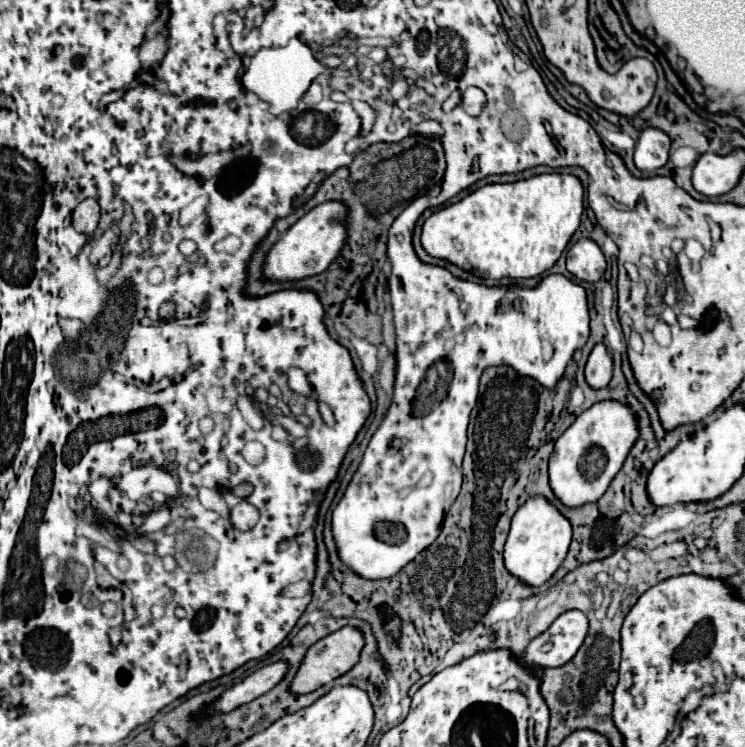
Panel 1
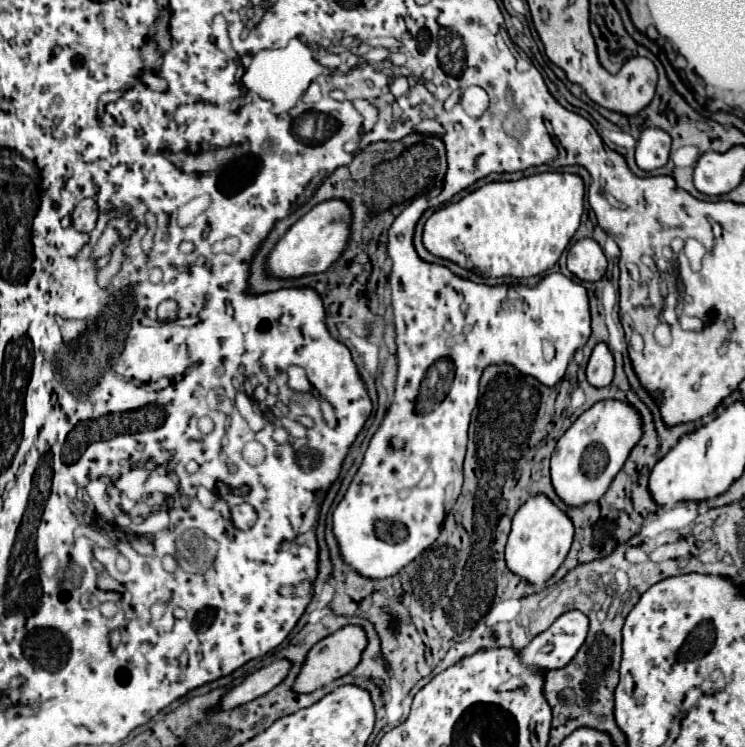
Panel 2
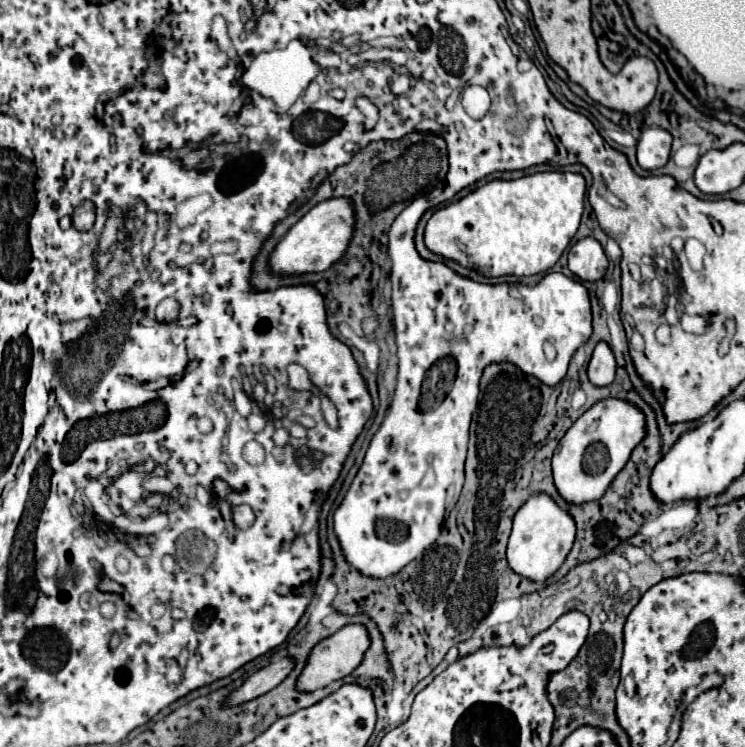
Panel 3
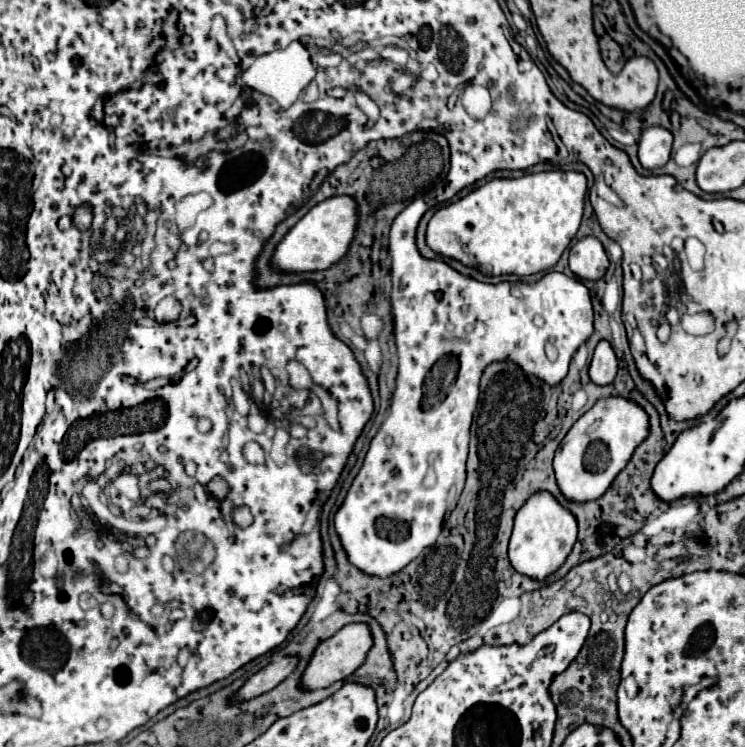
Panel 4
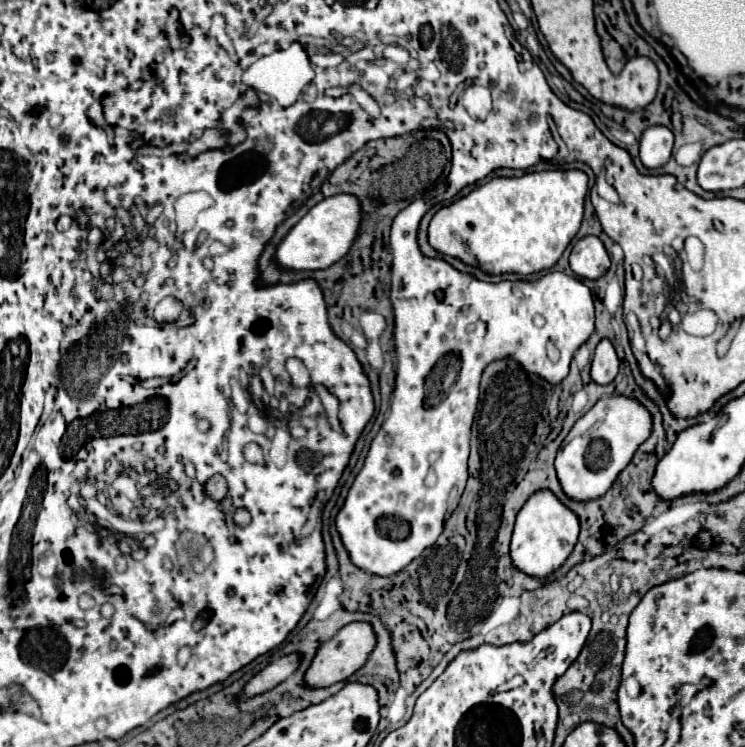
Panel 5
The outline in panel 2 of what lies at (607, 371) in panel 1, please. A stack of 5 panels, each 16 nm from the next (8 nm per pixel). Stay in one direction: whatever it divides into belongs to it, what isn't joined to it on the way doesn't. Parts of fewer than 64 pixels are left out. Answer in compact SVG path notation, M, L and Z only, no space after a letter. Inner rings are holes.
M604 342L596 344L596 348L588 360L588 366L586 366L586 376L588 376L588 382L596 388L610 386L610 382L614 378L614 356L612 356L608 344L604 344Z

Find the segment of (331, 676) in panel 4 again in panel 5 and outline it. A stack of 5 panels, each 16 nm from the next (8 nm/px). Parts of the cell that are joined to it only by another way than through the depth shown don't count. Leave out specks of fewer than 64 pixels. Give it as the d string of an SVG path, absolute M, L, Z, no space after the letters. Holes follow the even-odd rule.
M352 622L344 626L334 638L330 638L326 644L320 646L312 666L306 672L306 684L314 688L322 688L350 678L368 662L374 648L376 648L376 632L370 622Z

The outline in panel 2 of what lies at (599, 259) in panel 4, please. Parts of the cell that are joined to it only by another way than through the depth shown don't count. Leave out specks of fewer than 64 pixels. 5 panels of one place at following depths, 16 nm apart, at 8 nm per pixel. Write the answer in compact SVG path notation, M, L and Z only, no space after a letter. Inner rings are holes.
M594 238L578 240L568 252L568 270L586 282L596 282L606 274L608 260Z

